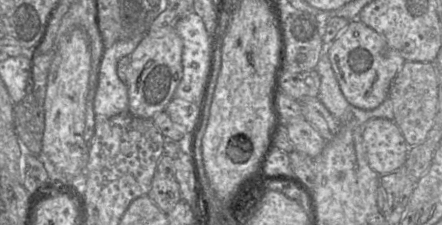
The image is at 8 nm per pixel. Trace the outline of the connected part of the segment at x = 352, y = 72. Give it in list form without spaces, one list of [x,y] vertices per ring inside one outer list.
[[[358,19],[349,21],[346,28],[331,42],[327,55],[343,96],[350,105],[363,110],[378,107],[388,97],[389,86],[405,62],[384,37]]]

